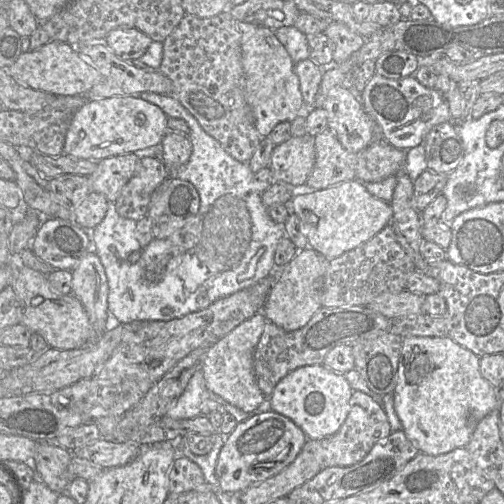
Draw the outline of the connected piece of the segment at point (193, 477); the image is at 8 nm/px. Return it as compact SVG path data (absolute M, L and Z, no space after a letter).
M177 456L169 471L169 493L184 493L205 484L201 468L185 456Z

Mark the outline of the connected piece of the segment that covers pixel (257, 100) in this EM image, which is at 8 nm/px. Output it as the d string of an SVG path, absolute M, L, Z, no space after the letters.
M238 22L237 27L241 35L241 63L245 76L246 101L254 117L255 128L262 137L266 137L280 122L291 122L300 114L306 115L299 79L294 69L295 63L277 39L274 30L247 22Z

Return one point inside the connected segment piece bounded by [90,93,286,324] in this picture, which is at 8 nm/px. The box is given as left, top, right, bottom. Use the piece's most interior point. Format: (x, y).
(229, 245)

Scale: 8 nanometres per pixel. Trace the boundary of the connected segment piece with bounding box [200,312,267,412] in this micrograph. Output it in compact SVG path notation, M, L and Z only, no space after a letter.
M262 312L256 313L210 346L201 362L207 388L244 412L254 411L265 400L254 377L253 354L266 322Z

